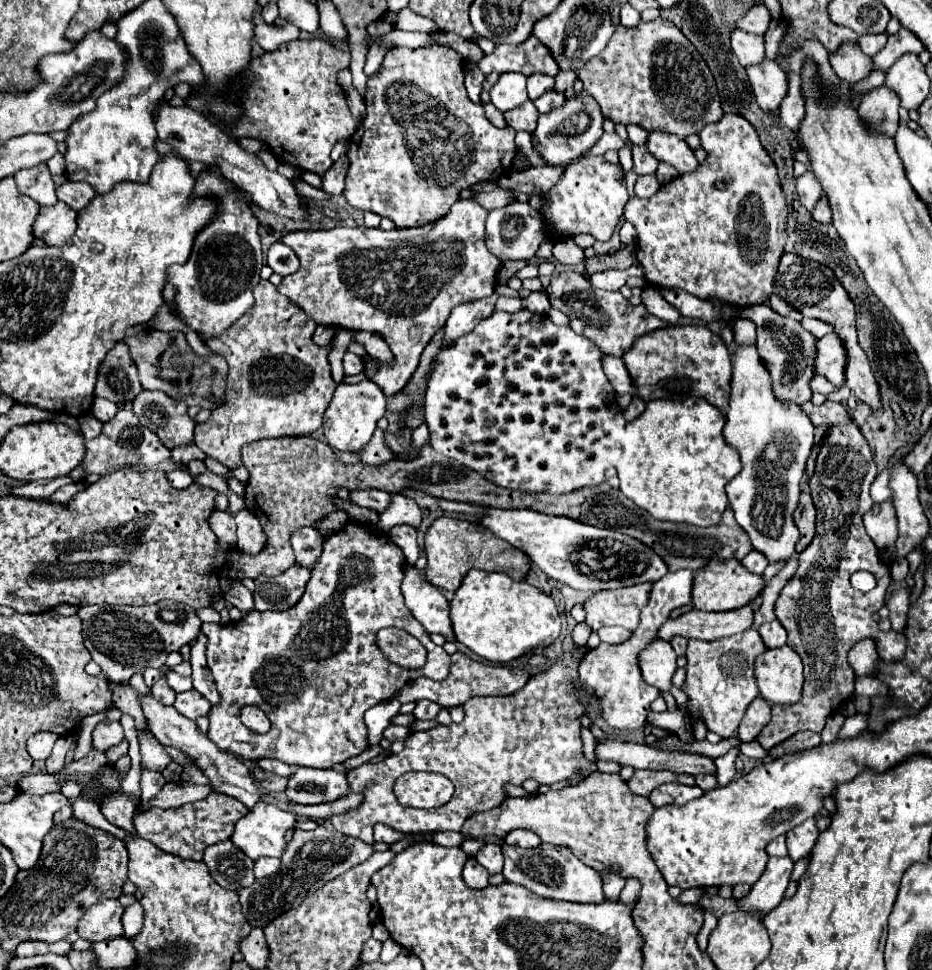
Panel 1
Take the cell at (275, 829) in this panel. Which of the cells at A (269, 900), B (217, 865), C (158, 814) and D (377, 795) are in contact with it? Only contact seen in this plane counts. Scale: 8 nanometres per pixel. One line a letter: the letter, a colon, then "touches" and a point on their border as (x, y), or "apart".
A: touches (287, 842)
B: touches (241, 850)
C: touches (237, 821)
D: apart

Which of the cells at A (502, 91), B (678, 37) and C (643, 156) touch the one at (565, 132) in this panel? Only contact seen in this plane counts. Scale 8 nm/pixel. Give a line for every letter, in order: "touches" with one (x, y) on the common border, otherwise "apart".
A: apart
B: touches (596, 101)
C: apart

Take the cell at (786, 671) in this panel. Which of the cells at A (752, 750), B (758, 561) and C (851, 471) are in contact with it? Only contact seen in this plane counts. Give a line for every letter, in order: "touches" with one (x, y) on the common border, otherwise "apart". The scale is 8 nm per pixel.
A: apart
B: apart
C: touches (803, 677)

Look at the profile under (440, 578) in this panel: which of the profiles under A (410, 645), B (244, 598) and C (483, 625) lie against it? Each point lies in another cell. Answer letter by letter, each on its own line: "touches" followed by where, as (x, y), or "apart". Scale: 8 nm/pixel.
A: apart
B: apart
C: touches (488, 571)

